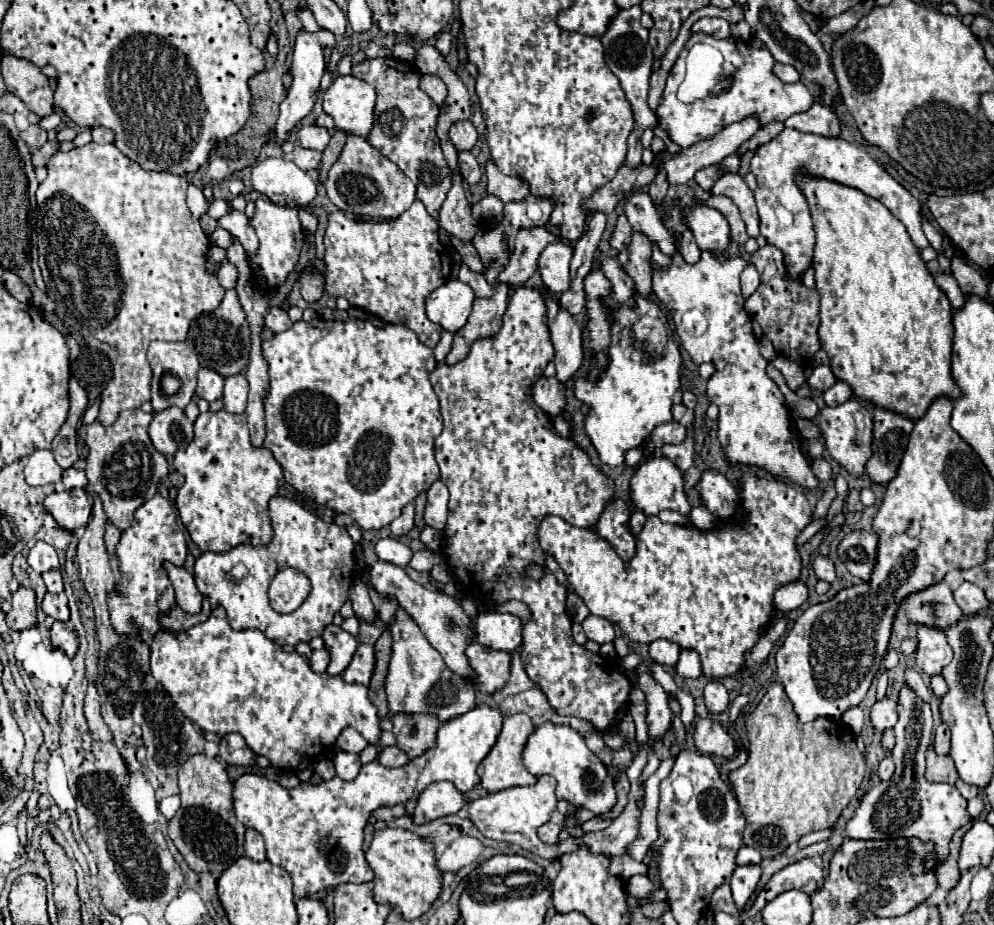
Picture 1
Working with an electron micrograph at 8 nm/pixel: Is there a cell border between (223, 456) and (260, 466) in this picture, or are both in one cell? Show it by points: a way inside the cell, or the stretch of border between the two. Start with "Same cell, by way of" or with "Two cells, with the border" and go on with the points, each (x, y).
Same cell, by way of (262, 460)

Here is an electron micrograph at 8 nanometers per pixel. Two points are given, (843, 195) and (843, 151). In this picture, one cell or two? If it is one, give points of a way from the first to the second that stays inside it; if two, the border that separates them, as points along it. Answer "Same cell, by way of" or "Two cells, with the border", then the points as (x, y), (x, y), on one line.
Two cells, with the border (804, 169), (812, 174), (812, 176), (824, 177), (846, 186), (852, 186), (852, 188), (858, 188), (864, 194), (880, 200), (882, 204)

